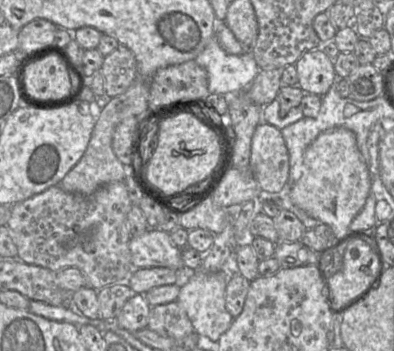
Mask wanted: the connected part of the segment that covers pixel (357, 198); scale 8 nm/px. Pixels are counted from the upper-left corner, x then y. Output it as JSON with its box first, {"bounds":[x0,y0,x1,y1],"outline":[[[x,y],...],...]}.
{"bounds":[284,127,371,239],"outline":[[[335,127],[321,133],[305,150],[303,158],[303,170],[301,177],[292,186],[286,186],[284,194],[289,198],[290,203],[298,210],[305,212],[307,215],[317,219],[323,224],[327,224],[331,227],[335,237],[337,239],[343,237],[350,231],[350,224],[358,213],[363,209],[371,190],[371,177],[367,165],[365,164],[363,157],[357,146],[356,135],[353,131],[344,127]]]}

